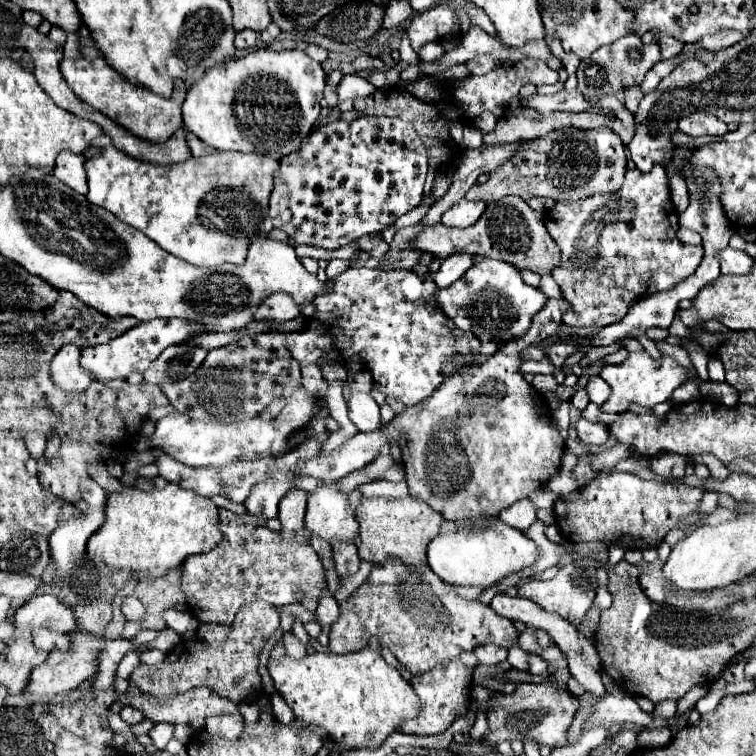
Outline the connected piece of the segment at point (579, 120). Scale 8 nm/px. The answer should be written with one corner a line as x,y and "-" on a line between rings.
521,111
519,115
513,115
513,117
505,115
505,117
503,117
503,125
495,125
493,131
483,133
483,143
503,145
503,143
519,141
519,139
535,139
535,137
547,135
547,133
553,131
553,129
561,129
561,127
565,127
565,125
575,125
575,127
581,127
581,129
593,129
593,127
605,125
605,127
609,127
609,129
613,129
613,131
621,137
621,141
623,141
625,145
629,145
631,139
633,139
633,135
635,135
635,125
627,129
627,127
623,127
623,123
621,123
617,117
613,117
613,115
599,115
599,113
587,113
587,111
581,111
581,113
549,111
549,113
541,113
537,119
533,119
533,117
529,117
525,111

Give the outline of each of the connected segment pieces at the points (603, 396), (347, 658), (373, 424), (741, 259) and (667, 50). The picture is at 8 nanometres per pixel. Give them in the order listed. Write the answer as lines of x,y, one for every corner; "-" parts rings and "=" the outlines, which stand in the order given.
593,375
587,383
587,393
589,393
589,399
601,407
611,397
611,387
599,375
=
369,645
347,655
313,653
303,659
291,659
289,655
285,655
281,659
271,659
267,663
267,669
269,669
269,675
273,677
277,693
281,693
281,697
287,701
295,717
299,721
323,727
333,737
333,741
337,741
347,749
371,747
371,745
379,747
403,721
417,717
417,711
419,711
417,699
409,681
405,681
401,673
395,667
391,667
381,657
381,653
371,649
=
351,387
349,397
347,397
347,407
349,407
349,419
355,423
359,431
377,431
381,425
379,417
379,405
371,397
367,389
361,387
=
725,247
719,253
719,263
721,263
721,273
723,275
743,275
743,273
749,273
749,269
753,265
753,259
745,251
=
667,38
660,44
662,59
666,60
678,55
682,51
683,46
684,45
681,42
678,42
673,38

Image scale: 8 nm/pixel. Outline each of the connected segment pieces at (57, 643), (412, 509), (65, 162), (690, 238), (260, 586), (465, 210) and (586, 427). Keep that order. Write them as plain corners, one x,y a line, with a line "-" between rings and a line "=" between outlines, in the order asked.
35,629
33,631
33,643
39,647
39,649
47,649
47,651
67,651
69,645
71,645
71,639
67,633
59,633
59,631
53,631
53,629
=
413,495
403,499
361,497
355,515
359,521
359,539
355,541
359,559
369,563
383,563
393,557
403,559
407,565
425,563
425,549
429,541
439,535
439,527
443,521
439,513
435,513
427,503
=
61,151
55,161
53,175
75,189
77,193
85,195
87,193
87,171
85,171
85,157
75,155
73,151
=
679,229
677,231
677,237
679,237
679,241
683,241
683,243
687,243
687,245
701,245
701,237
699,237
699,233
695,233
695,231
691,231
691,229
=
221,523
219,525
223,533
223,541
203,555
191,555
183,563
183,591
187,595
187,605
191,613
201,623
219,623
219,625
231,625
239,607
245,603
251,603
255,599
263,599
275,607
299,603
305,595
319,597
321,585
325,585
325,571
323,565
313,551
309,543
297,543
287,541
279,537
279,533
267,529
267,527
255,527
255,525
239,525
239,523
=
461,199
449,211
443,213
441,223
443,225
449,225
449,227
471,227
483,215
485,207
487,205
483,201
467,201
467,199
=
579,419
577,421
577,435
587,445
605,445
609,431
601,423
591,423
587,419

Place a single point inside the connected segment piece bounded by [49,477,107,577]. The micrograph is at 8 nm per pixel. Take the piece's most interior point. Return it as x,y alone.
68,542

